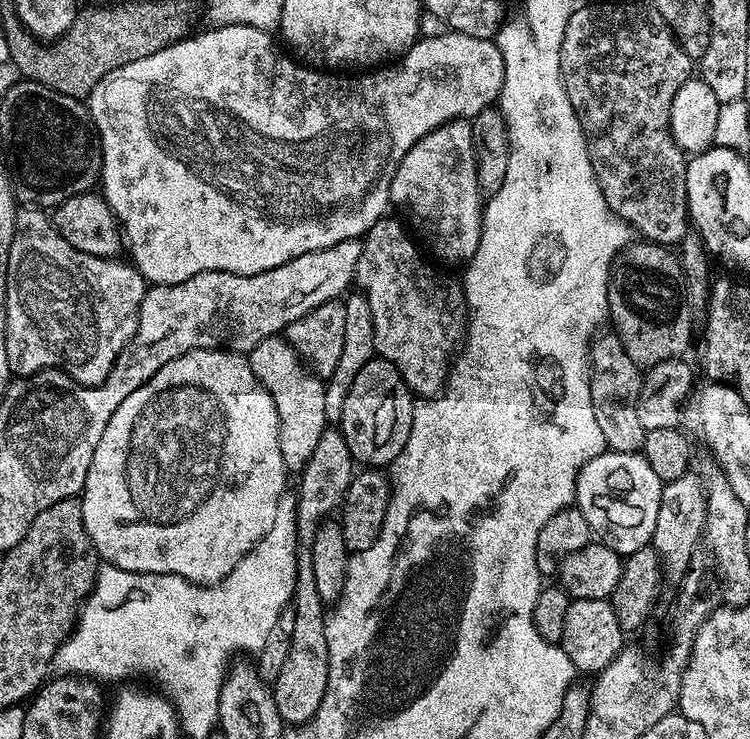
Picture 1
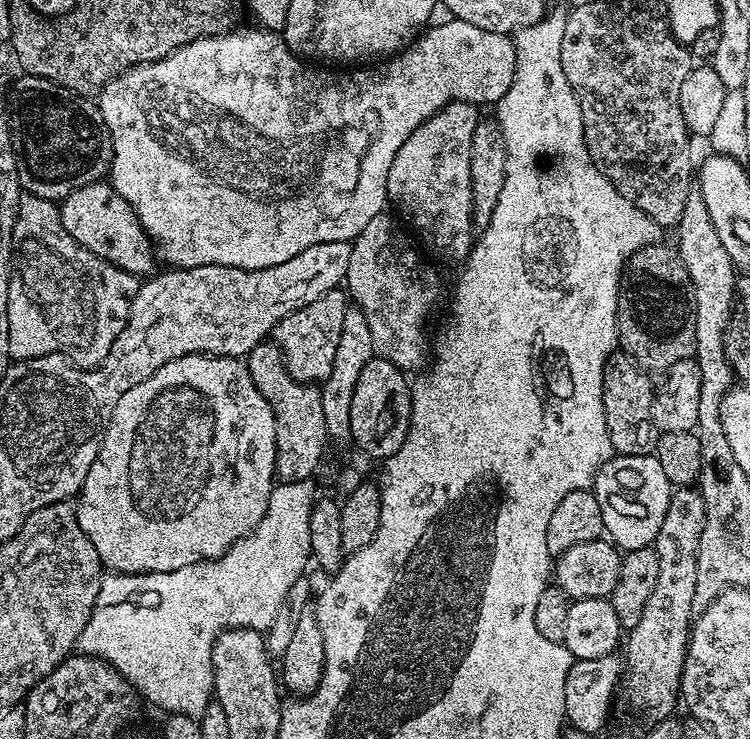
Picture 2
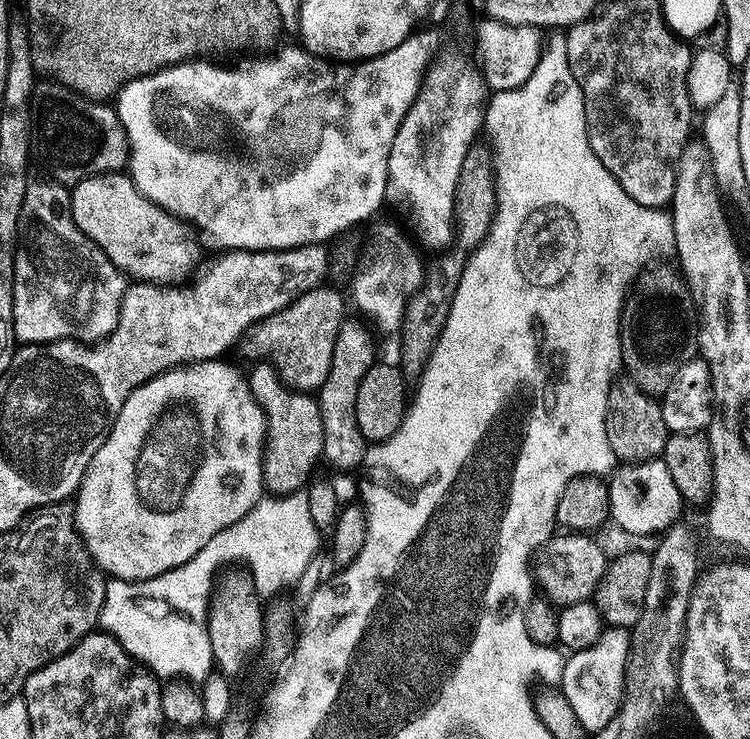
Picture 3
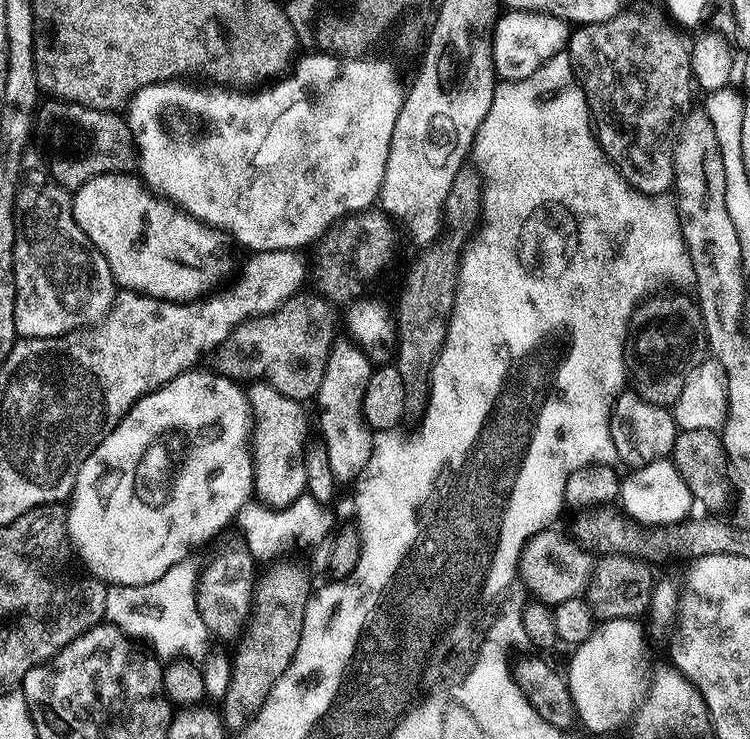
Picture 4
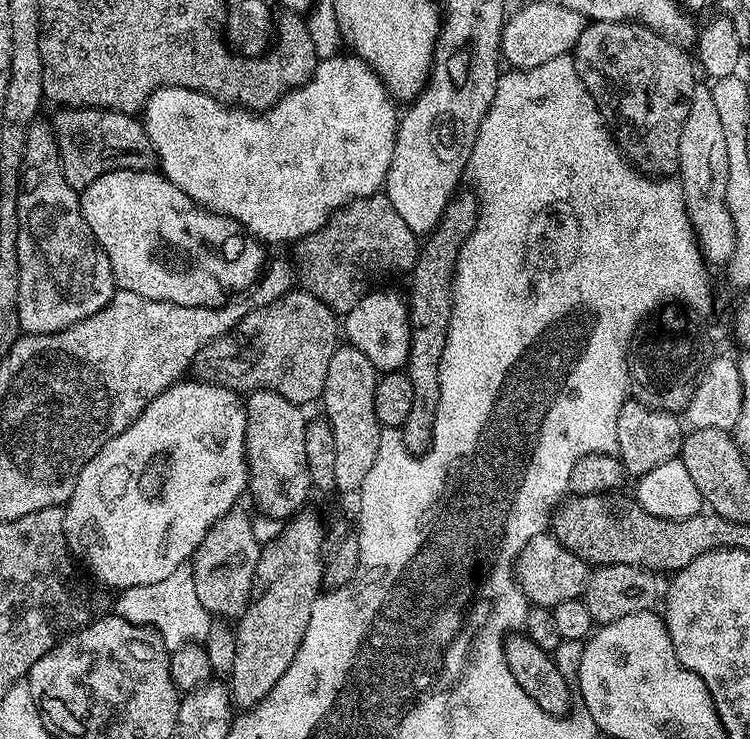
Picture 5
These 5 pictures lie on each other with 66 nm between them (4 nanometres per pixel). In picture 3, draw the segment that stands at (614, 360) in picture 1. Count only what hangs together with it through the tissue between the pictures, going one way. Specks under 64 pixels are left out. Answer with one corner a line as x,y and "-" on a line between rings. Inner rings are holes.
630,378
617,379
608,395
606,414
606,438
610,438
610,450
614,450
617,461
640,464
644,460
660,458
669,435
660,400
649,396

